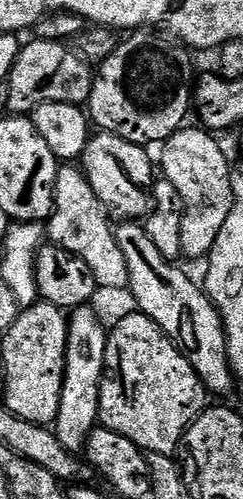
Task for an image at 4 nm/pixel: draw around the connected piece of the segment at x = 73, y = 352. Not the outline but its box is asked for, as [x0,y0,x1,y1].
[52,305,108,452]

